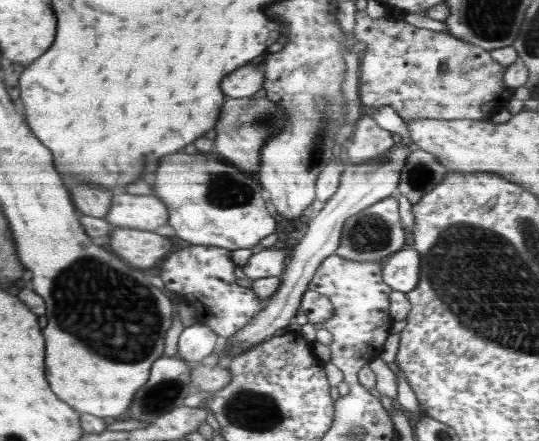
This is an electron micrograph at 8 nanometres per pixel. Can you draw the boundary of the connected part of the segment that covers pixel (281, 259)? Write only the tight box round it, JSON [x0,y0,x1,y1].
[242,247,290,281]

